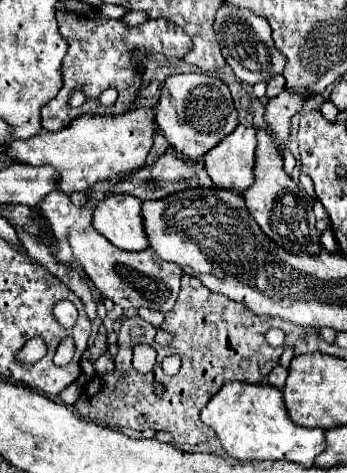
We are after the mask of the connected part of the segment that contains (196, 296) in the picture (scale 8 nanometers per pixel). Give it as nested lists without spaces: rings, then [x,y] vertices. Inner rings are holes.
[[[183,276],[181,278],[179,298],[177,298],[173,310],[167,312],[167,316],[165,316],[165,320],[161,324],[161,330],[163,332],[173,334],[173,342],[167,344],[167,346],[155,346],[155,328],[151,324],[147,324],[139,316],[133,316],[133,318],[125,320],[123,326],[121,326],[121,332],[119,332],[119,352],[117,352],[117,358],[115,358],[115,372],[113,374],[105,374],[105,376],[93,376],[91,382],[83,388],[83,394],[73,404],[73,408],[85,420],[95,422],[95,424],[101,424],[101,426],[109,426],[109,428],[131,428],[131,430],[137,430],[137,432],[143,432],[147,428],[157,430],[157,432],[163,430],[163,432],[171,432],[173,438],[175,438],[175,442],[179,442],[179,444],[201,444],[201,442],[207,442],[207,440],[215,438],[215,430],[205,428],[205,424],[199,420],[199,412],[211,400],[211,396],[215,396],[215,392],[219,392],[219,388],[225,382],[229,382],[229,380],[261,384],[269,376],[269,370],[279,364],[279,356],[281,356],[283,348],[271,348],[267,344],[265,334],[267,334],[269,328],[281,328],[281,330],[285,330],[285,344],[287,346],[295,346],[297,354],[299,352],[307,352],[303,348],[303,344],[313,334],[311,328],[295,326],[295,324],[291,324],[287,320],[281,320],[281,318],[257,316],[247,306],[243,306],[241,302],[235,302],[235,300],[229,300],[229,298],[225,298],[221,294],[209,292],[197,278]],[[131,326],[143,328],[143,336],[139,338],[139,342],[145,342],[145,344],[149,344],[149,346],[153,346],[157,350],[157,362],[155,362],[155,368],[149,374],[139,374],[133,368],[133,364],[131,364],[133,342],[137,342],[137,338],[131,340],[131,336],[129,336]],[[169,354],[179,354],[181,360],[183,360],[181,370],[175,376],[165,376],[163,370],[161,370],[161,360],[165,356],[169,356]],[[155,384],[165,386],[165,390],[163,390],[161,396],[155,396],[155,388],[153,388]]]

